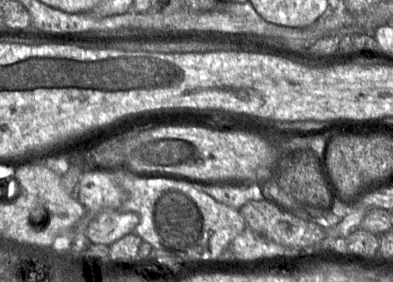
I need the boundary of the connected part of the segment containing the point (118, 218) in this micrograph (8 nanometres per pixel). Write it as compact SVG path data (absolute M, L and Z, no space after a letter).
M101 211L90 219L86 236L93 244L110 246L133 233L139 220L139 215L134 212Z

